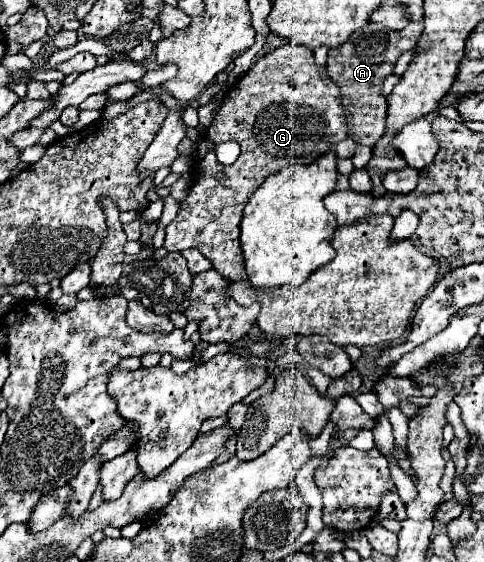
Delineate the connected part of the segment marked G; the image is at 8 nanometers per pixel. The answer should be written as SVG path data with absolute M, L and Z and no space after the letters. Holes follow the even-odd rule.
M295 43L283 45L257 59L237 81L237 89L225 95L205 137L215 145L237 141L241 145L241 155L233 165L221 165L215 151L195 161L195 173L199 173L199 177L181 203L177 217L167 225L165 249L185 251L195 247L225 279L243 281L247 279L239 243L243 207L269 173L277 173L291 163L311 163L329 147L347 139L339 87L329 79L325 67L315 63L309 47ZM217 173L225 173L225 181L217 181Z

